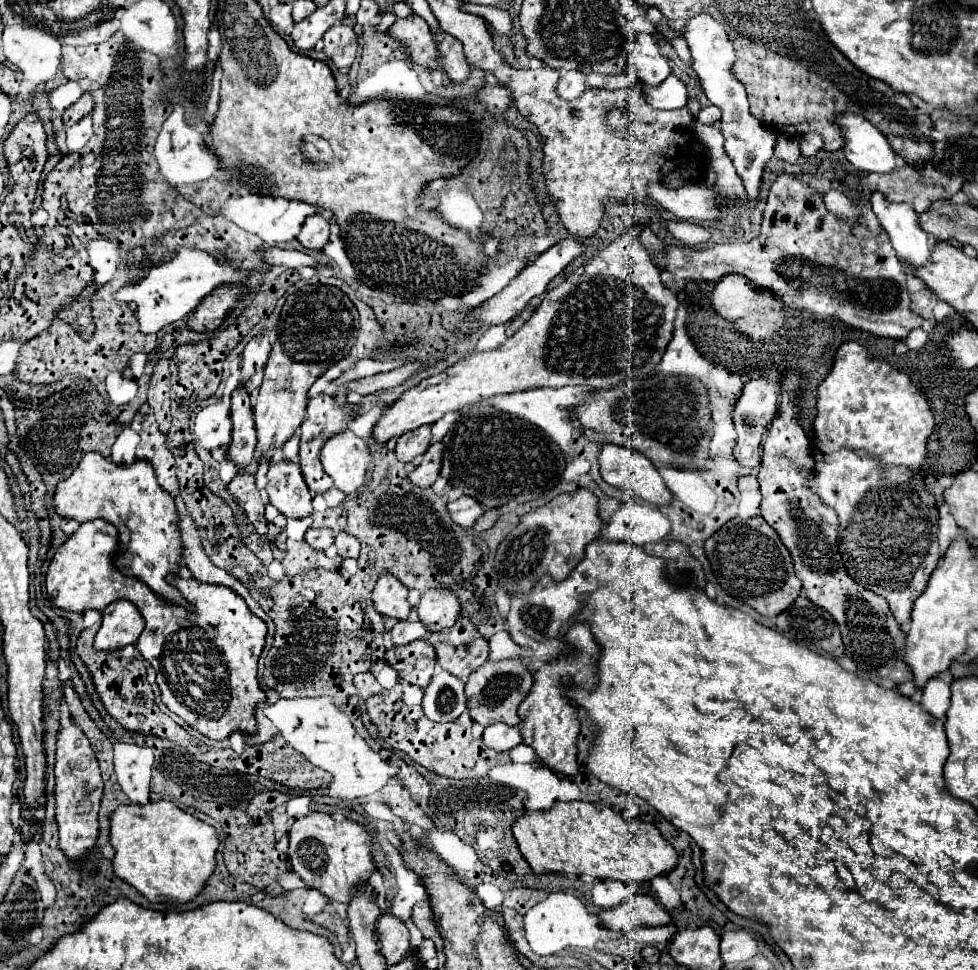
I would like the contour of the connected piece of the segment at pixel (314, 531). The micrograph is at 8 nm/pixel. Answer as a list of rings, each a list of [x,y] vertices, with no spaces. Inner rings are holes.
[[[309,528],[305,542],[315,550],[327,550],[333,544],[333,532],[329,528]]]

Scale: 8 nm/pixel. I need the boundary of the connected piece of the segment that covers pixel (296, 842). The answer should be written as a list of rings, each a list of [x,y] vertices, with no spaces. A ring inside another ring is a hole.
[[[309,812],[293,822],[289,830],[289,862],[293,872],[309,886],[323,892],[329,900],[349,902],[351,890],[369,880],[375,870],[371,856],[371,836],[367,830],[347,818],[335,818],[329,812]]]

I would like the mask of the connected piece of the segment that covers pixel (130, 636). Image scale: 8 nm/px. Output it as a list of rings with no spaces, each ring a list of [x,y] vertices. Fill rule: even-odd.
[[[111,602],[102,614],[103,622],[95,636],[95,650],[119,650],[127,644],[135,644],[145,628],[145,620],[133,602]]]

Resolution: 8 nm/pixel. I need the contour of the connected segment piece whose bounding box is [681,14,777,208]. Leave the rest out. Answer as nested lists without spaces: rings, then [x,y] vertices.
[[[697,14],[697,16],[693,16],[685,22],[681,34],[687,40],[687,46],[691,50],[691,68],[699,76],[701,86],[703,86],[709,102],[719,106],[721,112],[723,112],[721,132],[725,136],[725,152],[733,160],[733,164],[737,168],[737,174],[743,178],[743,184],[745,184],[747,196],[749,196],[749,206],[753,208],[755,202],[757,202],[757,194],[759,194],[765,164],[769,162],[769,158],[773,154],[777,134],[771,128],[767,128],[761,120],[757,120],[749,114],[749,102],[747,102],[745,88],[735,78],[735,74],[731,70],[737,56],[735,56],[733,42],[731,42],[727,30],[723,28],[723,24],[719,24],[709,14]]]

